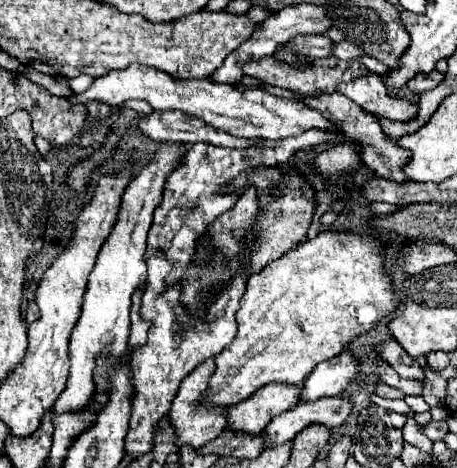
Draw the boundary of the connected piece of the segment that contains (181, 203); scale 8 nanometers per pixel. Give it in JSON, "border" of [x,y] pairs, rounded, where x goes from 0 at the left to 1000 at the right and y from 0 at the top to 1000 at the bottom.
{"border":[[[683,276],[670,280],[665,288],[617,297],[617,301],[586,301],[569,297],[569,310],[551,310],[543,318],[490,318],[473,310],[420,310],[398,348],[376,365],[376,374],[363,382],[359,395],[359,425],[337,451],[337,476],[324,498],[324,536],[319,549],[337,545],[346,532],[363,536],[363,549],[381,562],[381,575],[372,579],[368,609],[381,609],[403,579],[416,571],[425,532],[429,532],[429,506],[438,506],[451,494],[451,481],[468,472],[477,459],[499,451],[534,412],[538,400],[521,404],[512,400],[512,382],[543,361],[565,361],[565,357],[604,357],[617,348],[630,348],[635,335],[674,314],[696,314],[696,310],[718,310],[726,306],[744,284],[740,280],[700,280]]]}

